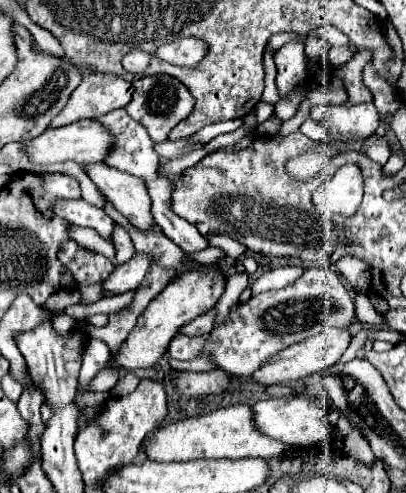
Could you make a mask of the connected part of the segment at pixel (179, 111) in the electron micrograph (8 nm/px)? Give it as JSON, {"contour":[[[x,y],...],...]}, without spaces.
{"contour":[[[155,74],[155,76],[143,76],[139,80],[133,80],[133,100],[127,104],[127,112],[131,118],[141,122],[153,142],[169,140],[169,132],[189,116],[189,112],[195,106],[195,98],[191,92],[175,78],[167,74]]]}

